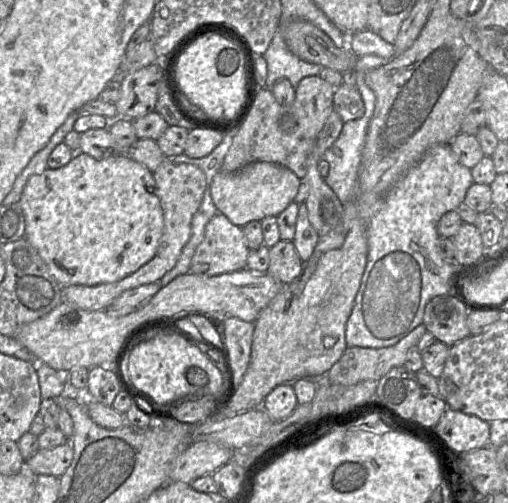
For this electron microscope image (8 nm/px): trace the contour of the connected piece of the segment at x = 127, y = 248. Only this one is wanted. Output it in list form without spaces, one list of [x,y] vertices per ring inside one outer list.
[[[77,152],[65,166],[46,168],[30,176],[17,203],[25,218],[24,238],[37,250],[61,287],[95,286],[129,276],[154,257],[162,235],[163,214],[153,173],[126,154],[95,159]]]

